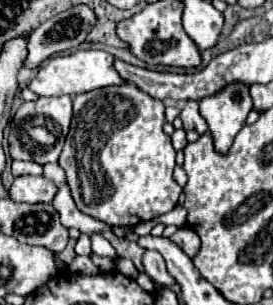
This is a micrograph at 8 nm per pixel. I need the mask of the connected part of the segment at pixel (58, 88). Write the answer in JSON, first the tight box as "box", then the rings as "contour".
{"box":[28,49,126,95],"contour":[[[88,49],[88,51],[76,51],[70,55],[58,55],[48,59],[28,85],[36,95],[80,95],[88,93],[100,87],[110,87],[110,85],[124,85],[126,81],[114,71],[114,57],[106,51],[98,49]]]}

